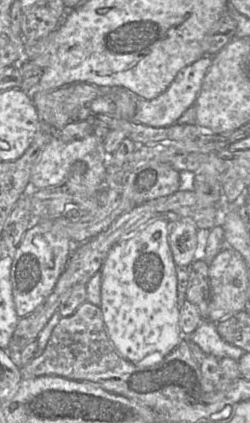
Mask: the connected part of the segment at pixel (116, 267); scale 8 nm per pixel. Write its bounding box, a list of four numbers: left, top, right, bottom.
[100,219,179,364]

